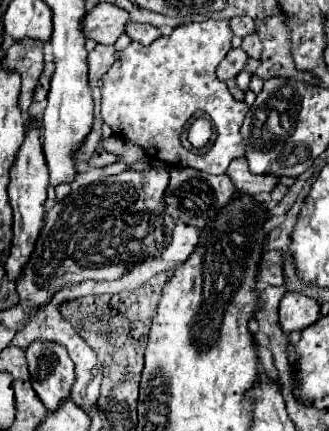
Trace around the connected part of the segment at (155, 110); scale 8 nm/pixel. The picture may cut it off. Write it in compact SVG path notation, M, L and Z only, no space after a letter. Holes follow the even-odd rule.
M205 20L205 22L191 22L185 26L177 26L171 32L171 36L161 36L149 46L131 42L125 50L121 50L117 62L99 80L101 98L103 98L101 104L103 122L109 124L117 136L125 136L127 140L145 148L149 156L161 162L167 162L171 166L189 166L207 174L225 174L231 160L245 156L245 142L239 128L249 110L249 106L243 100L233 98L227 84L221 82L215 74L217 64L231 50L231 38L233 32L229 28L229 20ZM195 112L205 112L213 120L213 126L217 130L217 140L205 156L187 152L179 140L179 136L183 134L187 122Z

